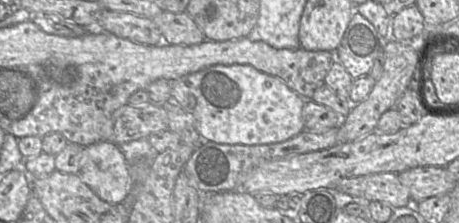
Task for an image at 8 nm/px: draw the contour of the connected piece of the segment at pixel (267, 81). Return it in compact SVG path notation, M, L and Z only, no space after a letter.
M213 65L172 81L172 101L193 116L203 140L228 145L264 145L284 142L304 131L302 110L306 100L282 80L251 65Z

